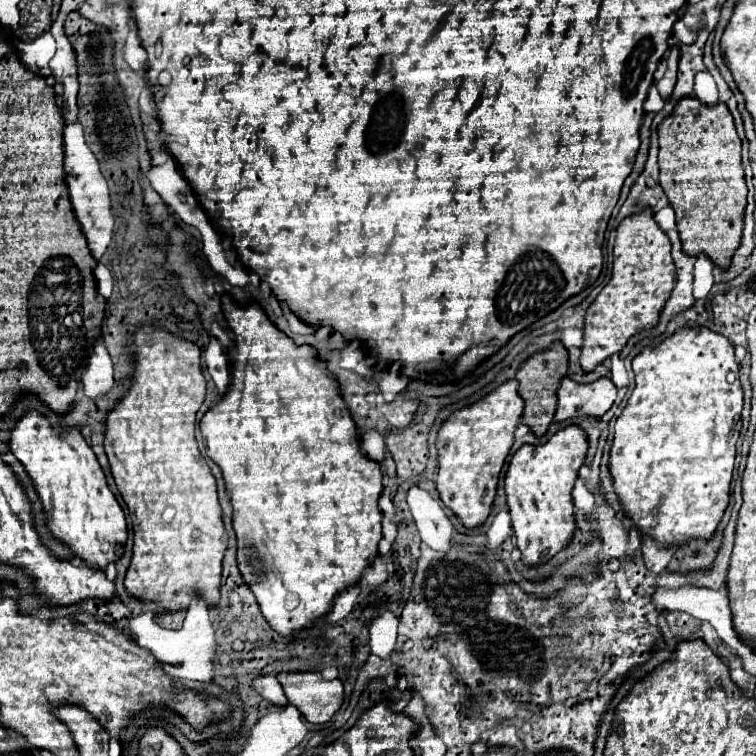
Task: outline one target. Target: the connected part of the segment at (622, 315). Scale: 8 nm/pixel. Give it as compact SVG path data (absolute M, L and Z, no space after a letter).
M644 209L644 213L634 213L628 219L624 217L616 229L612 279L586 309L582 329L584 343L580 353L580 365L584 371L592 371L606 357L618 353L638 329L658 323L658 313L674 287L674 275L668 235L658 227L652 211Z

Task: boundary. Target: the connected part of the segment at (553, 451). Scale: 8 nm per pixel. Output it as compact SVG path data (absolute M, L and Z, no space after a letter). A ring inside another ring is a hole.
M566 425L556 431L544 445L522 445L510 459L504 489L516 535L526 565L546 563L554 553L568 545L574 525L572 487L588 451L586 431L578 425Z

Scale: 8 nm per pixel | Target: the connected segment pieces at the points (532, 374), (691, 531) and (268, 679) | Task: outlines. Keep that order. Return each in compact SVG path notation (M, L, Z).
M554 341L548 349L536 351L530 355L516 371L516 379L520 383L520 397L524 399L524 425L528 425L536 435L544 435L548 425L554 421L556 411L556 391L560 387L560 379L568 373L568 353L560 341Z
M696 325L696 327L680 327L674 331L674 335L666 337L664 341L660 341L656 347L644 347L634 359L632 359L632 369L636 375L636 387L624 407L624 411L620 413L620 417L616 419L614 425L614 443L612 443L612 451L610 451L610 473L614 477L614 487L618 493L618 499L622 501L624 511L628 513L628 517L632 519L632 523L644 533L650 535L652 539L656 539L658 543L664 545L680 545L688 539L710 539L714 529L718 527L724 509L728 505L728 495L730 495L730 481L732 481L732 469L734 469L734 457L736 457L736 441L740 437L740 429L742 429L742 421L740 421L740 413L742 413L742 387L740 381L736 379L734 383L728 383L726 375L738 373L738 363L734 357L734 347L732 343L720 335L710 331L708 327Z
M260 675L252 681L252 687L268 701L272 701L274 705L286 705L286 697L282 691L282 685L278 683L278 679L274 675Z

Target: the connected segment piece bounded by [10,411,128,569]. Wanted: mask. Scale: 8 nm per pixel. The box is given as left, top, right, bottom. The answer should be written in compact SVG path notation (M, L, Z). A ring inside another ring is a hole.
M40 411L24 413L10 431L10 451L24 463L48 515L54 537L64 541L88 567L104 569L124 553L128 537L124 511L110 491L104 471L78 427L56 431Z

